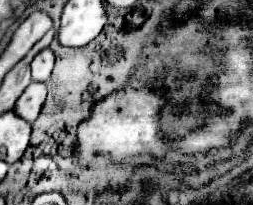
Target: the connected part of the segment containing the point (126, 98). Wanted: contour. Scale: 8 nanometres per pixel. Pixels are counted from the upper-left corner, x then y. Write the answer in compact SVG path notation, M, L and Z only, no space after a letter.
M129 81L123 91L109 95L105 101L97 103L93 115L79 125L79 163L91 165L93 153L103 151L113 157L113 161L135 163L139 155L151 153L161 157L167 151L167 145L159 135L159 119L157 113L163 107L159 95L151 93L151 81Z

